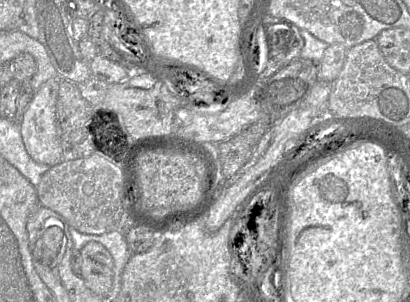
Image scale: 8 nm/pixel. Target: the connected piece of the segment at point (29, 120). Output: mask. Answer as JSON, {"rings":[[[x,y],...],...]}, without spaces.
{"rings":[[[52,78],[35,92],[19,121],[24,146],[40,164],[56,166],[62,162],[64,147],[57,129],[56,103],[59,78]]]}

